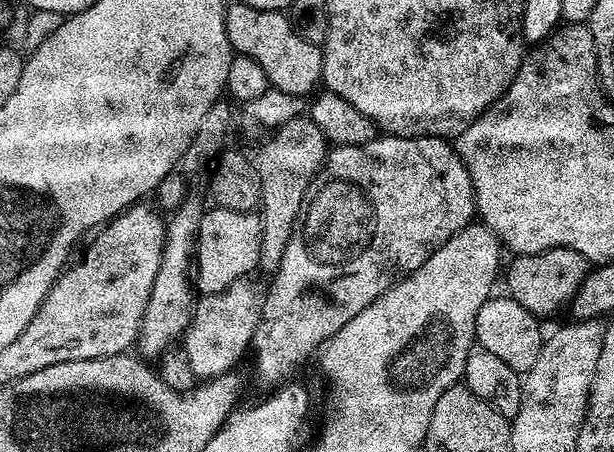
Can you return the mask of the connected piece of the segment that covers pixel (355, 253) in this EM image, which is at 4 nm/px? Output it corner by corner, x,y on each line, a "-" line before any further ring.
391,134
381,135
372,141
371,144
359,148
349,144
339,145
331,153
330,159
320,169
319,176
313,180
308,188
308,195
304,198
304,207
300,213
300,218
296,222
296,229
292,231
290,242
286,246
286,254
282,256
280,267
276,269
272,279
272,286
268,294
264,294
260,305
260,321
256,327
256,333
251,345
260,348
260,361
256,364
256,372
266,383
275,385
283,381
287,372
292,371
308,355
315,353
330,337
338,334
354,314
359,314
361,310
366,310
370,302
374,302
383,292
390,290
392,285
400,280
406,279
434,250
438,250
454,234
458,234
470,223
473,223
476,211
476,190
472,184
471,174
464,164
463,157
455,147
452,148
447,139
443,136
394,136

